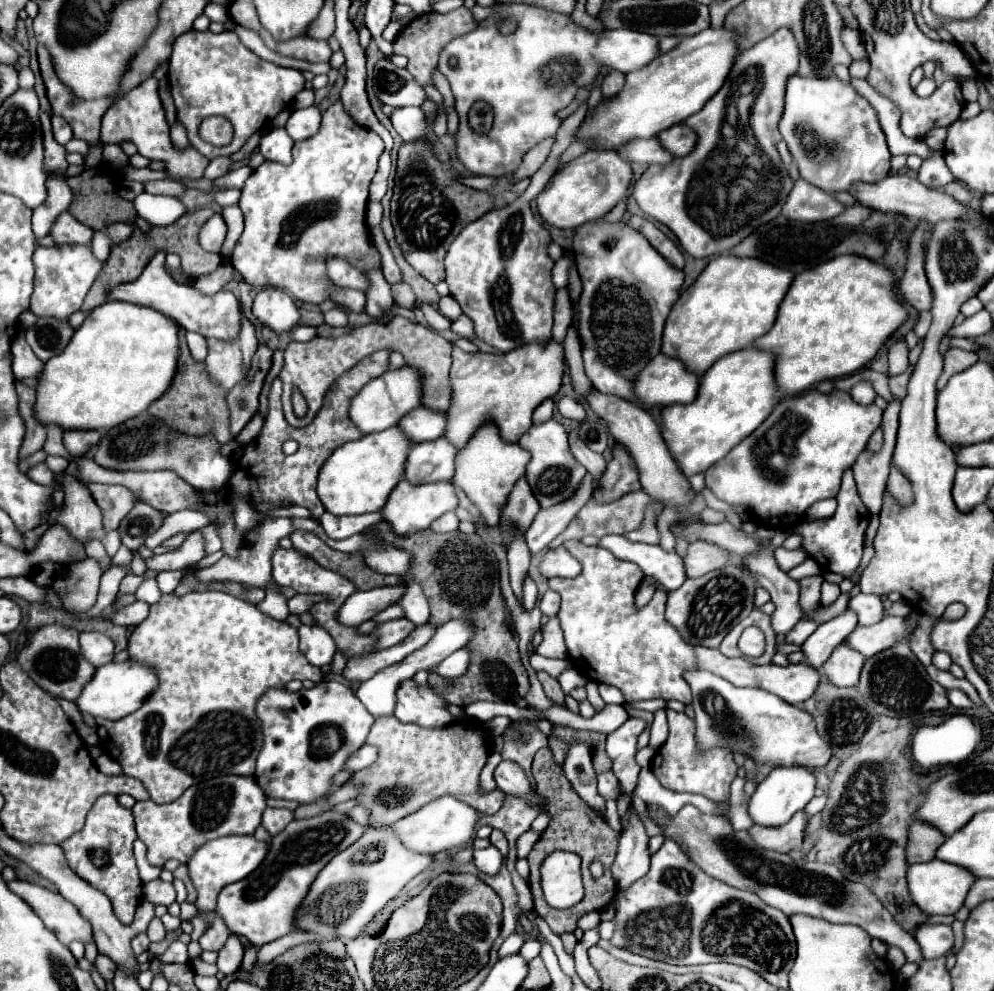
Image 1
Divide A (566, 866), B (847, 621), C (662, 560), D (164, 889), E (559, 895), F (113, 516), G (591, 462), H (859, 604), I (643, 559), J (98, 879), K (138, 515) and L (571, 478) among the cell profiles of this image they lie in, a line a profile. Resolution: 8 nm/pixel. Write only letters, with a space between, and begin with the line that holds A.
A E
B
C I
D
F
G
H
J
K
L

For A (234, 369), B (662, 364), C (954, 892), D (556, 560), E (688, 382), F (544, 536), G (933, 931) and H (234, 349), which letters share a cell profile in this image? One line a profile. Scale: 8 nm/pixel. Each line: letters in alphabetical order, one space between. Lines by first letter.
A H
B E
C
D
F
G

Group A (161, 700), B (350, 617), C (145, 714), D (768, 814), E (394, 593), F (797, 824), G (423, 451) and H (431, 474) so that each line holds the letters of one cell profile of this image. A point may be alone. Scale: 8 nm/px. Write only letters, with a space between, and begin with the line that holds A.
A C
B E
D
F
G H

